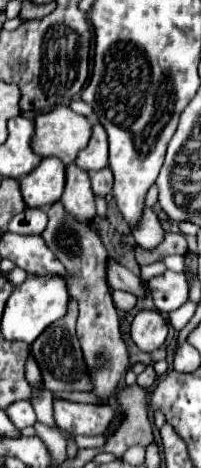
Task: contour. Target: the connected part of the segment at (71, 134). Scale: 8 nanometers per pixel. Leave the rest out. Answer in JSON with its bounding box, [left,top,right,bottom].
[31,107,93,165]

